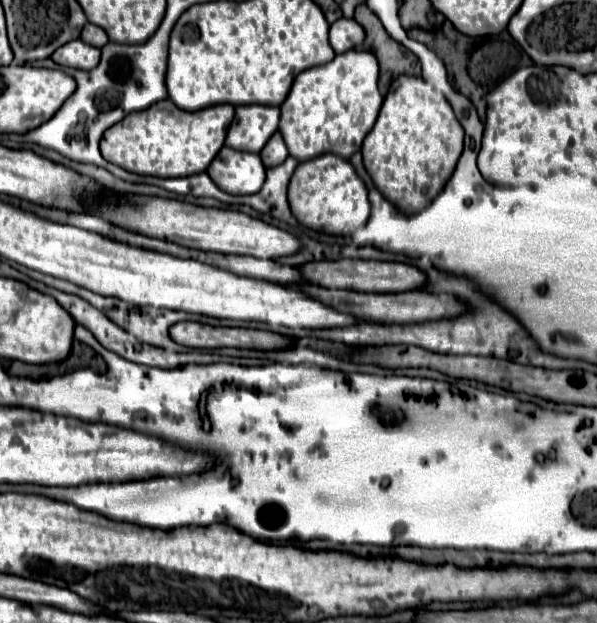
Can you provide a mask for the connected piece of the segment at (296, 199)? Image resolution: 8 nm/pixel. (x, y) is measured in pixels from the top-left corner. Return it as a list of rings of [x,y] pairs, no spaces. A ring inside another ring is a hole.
[[[323,154],[297,166],[289,182],[289,206],[303,226],[337,236],[347,236],[351,230],[361,228],[371,214],[365,182],[359,178],[349,160],[343,160],[335,154]]]

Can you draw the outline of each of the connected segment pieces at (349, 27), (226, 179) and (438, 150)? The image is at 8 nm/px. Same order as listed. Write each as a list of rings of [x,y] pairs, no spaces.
[[[339,18],[335,24],[331,24],[329,42],[337,54],[357,48],[363,42],[363,38],[365,38],[365,30],[355,20]]]
[[[223,146],[207,168],[211,180],[231,194],[255,194],[265,182],[265,168],[259,154]]]
[[[399,76],[389,88],[379,118],[373,130],[363,140],[361,152],[363,152],[365,168],[371,174],[375,186],[381,190],[381,194],[397,208],[401,208],[401,212],[415,214],[423,210],[451,178],[457,160],[461,156],[461,142],[463,142],[461,138],[463,138],[463,126],[455,118],[447,98],[417,76]]]

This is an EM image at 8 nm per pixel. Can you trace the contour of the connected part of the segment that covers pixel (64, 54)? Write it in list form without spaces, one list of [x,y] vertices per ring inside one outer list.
[[[71,40],[65,46],[57,48],[51,56],[57,64],[61,66],[71,66],[71,68],[79,68],[79,70],[91,70],[99,64],[101,58],[101,50],[85,44],[83,40]]]

